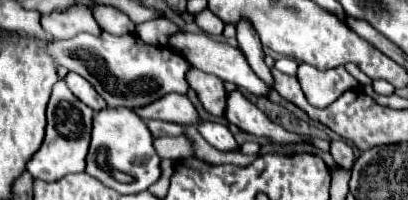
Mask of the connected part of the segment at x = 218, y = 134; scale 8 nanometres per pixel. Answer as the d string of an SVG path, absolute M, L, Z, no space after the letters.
M201 122L199 124L199 132L201 136L217 150L221 152L233 152L237 150L237 142L233 138L233 134L229 132L229 128L225 124L219 124L219 122Z

